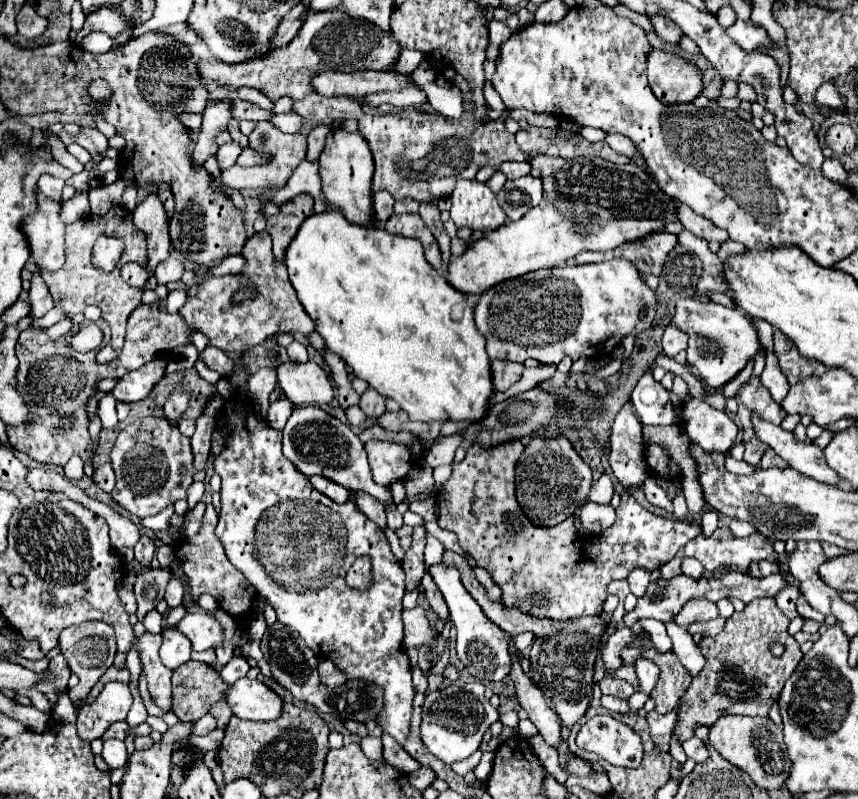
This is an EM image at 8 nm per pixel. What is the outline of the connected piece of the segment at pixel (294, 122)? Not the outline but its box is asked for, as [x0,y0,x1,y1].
[270,113,302,133]

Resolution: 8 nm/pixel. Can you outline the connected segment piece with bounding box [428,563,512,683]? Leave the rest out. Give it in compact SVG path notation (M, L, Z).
M432 565L428 567L434 583L440 587L448 609L450 609L450 619L458 629L458 657L462 661L462 665L480 681L492 681L492 683L500 683L508 677L510 673L510 649L508 649L508 641L504 637L504 631L500 627L496 627L480 609L480 605L472 599L472 595L464 589L462 581L460 581L460 573L454 565Z

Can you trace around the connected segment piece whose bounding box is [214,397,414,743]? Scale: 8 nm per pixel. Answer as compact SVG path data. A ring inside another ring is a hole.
M234 397L238 401L232 401L226 405L226 417L228 417L228 429L230 429L230 439L228 439L228 447L216 457L214 461L214 469L216 473L220 475L222 479L222 491L220 491L220 497L222 497L222 511L220 511L220 521L218 521L218 527L216 527L216 535L220 537L224 549L226 549L226 557L228 561L240 569L246 579L256 587L256 591L266 597L270 601L270 605L276 609L278 613L278 621L296 629L300 633L300 637L306 641L306 645L314 651L314 655L318 659L330 659L332 663L336 663L346 675L348 679L366 679L366 681L372 681L376 685L380 685L384 689L384 711L382 715L378 717L378 725L382 727L382 731L390 733L398 743L404 743L406 737L408 737L408 731L410 731L410 719L412 719L412 701L414 701L414 687L412 687L412 679L410 679L410 667L408 667L408 659L404 655L404 647L402 647L402 637L404 637L404 627L402 627L402 597L404 597L404 571L400 567L400 561L394 557L394 553L390 551L390 545L384 537L384 533L380 531L380 527L376 523L372 523L368 517L364 517L364 513L356 507L354 501L346 501L344 505L340 503L334 503L332 499L328 499L326 495L318 493L308 477L304 477L290 461L286 461L286 457L282 455L282 433L280 431L274 431L268 427L266 421L260 421L256 415L254 415L254 407L248 403L248 399L240 399L240 397ZM260 529L266 529L266 535L260 533ZM368 553L372 557L372 575L374 575L374 585L372 589L368 591L352 591L350 587L346 587L344 583L344 575L348 571L348 565L354 563L360 555Z

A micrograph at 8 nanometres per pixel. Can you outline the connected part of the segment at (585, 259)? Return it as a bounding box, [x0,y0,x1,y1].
[575,251,604,264]

